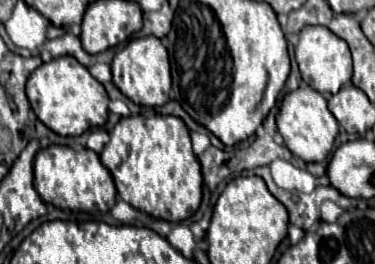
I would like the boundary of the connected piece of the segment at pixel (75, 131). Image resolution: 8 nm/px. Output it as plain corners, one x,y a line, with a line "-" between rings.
60,56
36,68
26,84
32,112
60,136
82,136
90,128
104,126
108,118
108,94
104,86
72,56

